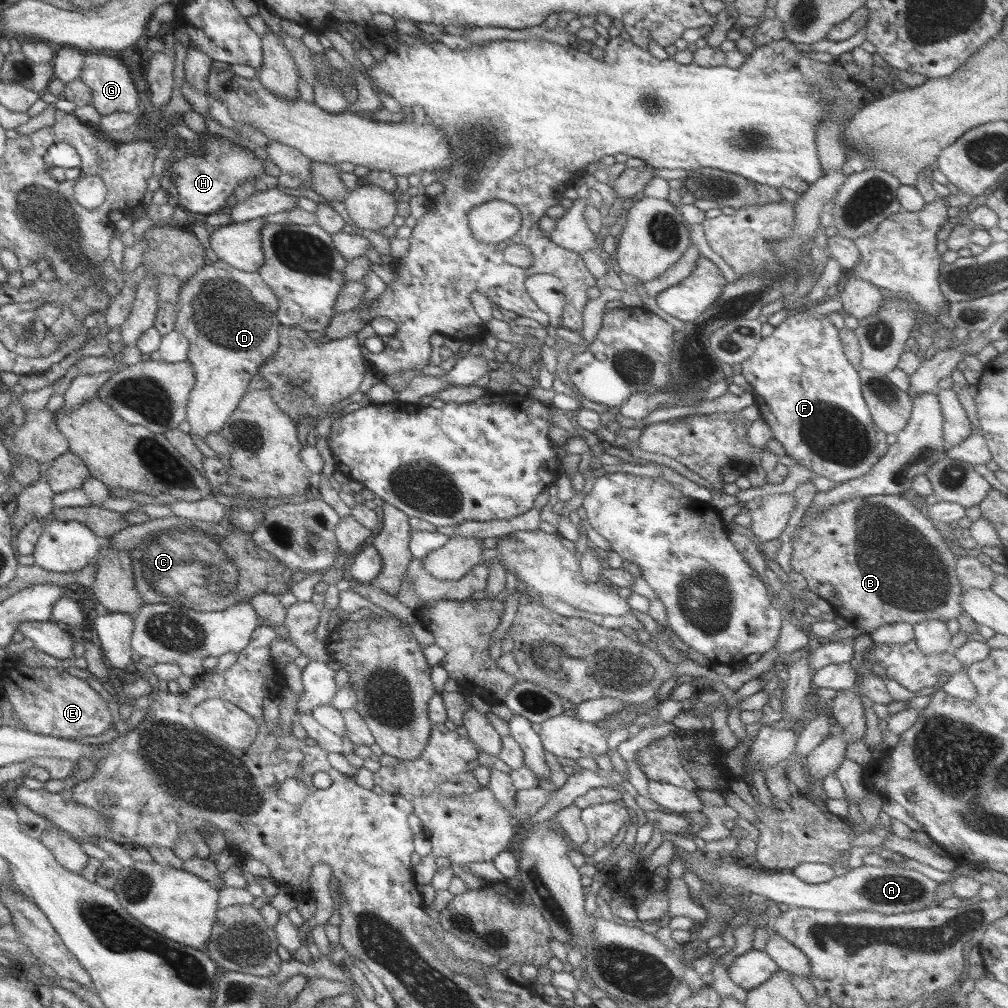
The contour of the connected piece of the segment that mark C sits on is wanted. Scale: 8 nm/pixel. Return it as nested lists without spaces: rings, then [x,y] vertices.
[[[195,526],[169,528],[167,531],[153,532],[152,536],[142,540],[128,554],[134,568],[136,589],[144,604],[168,604],[197,612],[219,612],[240,602],[250,602],[250,598],[262,592],[278,596],[288,593],[292,586],[292,572],[266,550],[256,547],[250,532],[238,529],[218,538]]]

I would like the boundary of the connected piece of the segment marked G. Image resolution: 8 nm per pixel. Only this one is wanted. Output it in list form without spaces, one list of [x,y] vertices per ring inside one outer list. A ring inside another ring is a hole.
[[[105,54],[85,55],[79,80],[91,91],[91,105],[101,116],[112,112],[126,112],[126,114],[139,113],[138,90],[128,68],[118,59]]]

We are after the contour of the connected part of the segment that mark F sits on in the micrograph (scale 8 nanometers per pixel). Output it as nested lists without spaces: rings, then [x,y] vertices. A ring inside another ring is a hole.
[[[806,307],[790,313],[786,320],[778,324],[777,327],[774,327],[774,331],[770,336],[766,336],[760,340],[757,347],[754,349],[754,352],[740,364],[740,368],[742,368],[741,375],[746,378],[746,382],[753,388],[752,394],[754,397],[754,405],[756,405],[757,409],[760,411],[761,418],[769,424],[773,439],[778,440],[778,442],[782,444],[784,450],[786,450],[786,454],[790,456],[790,458],[803,464],[818,476],[824,476],[824,478],[829,478],[830,480],[834,480],[834,482],[846,482],[870,472],[872,465],[876,464],[878,459],[886,454],[889,447],[888,442],[886,441],[887,434],[884,431],[881,431],[873,423],[868,405],[862,394],[862,383],[859,377],[859,372],[844,354],[839,337],[839,330],[834,326],[832,321],[830,321],[828,315],[816,316],[807,313]]]

